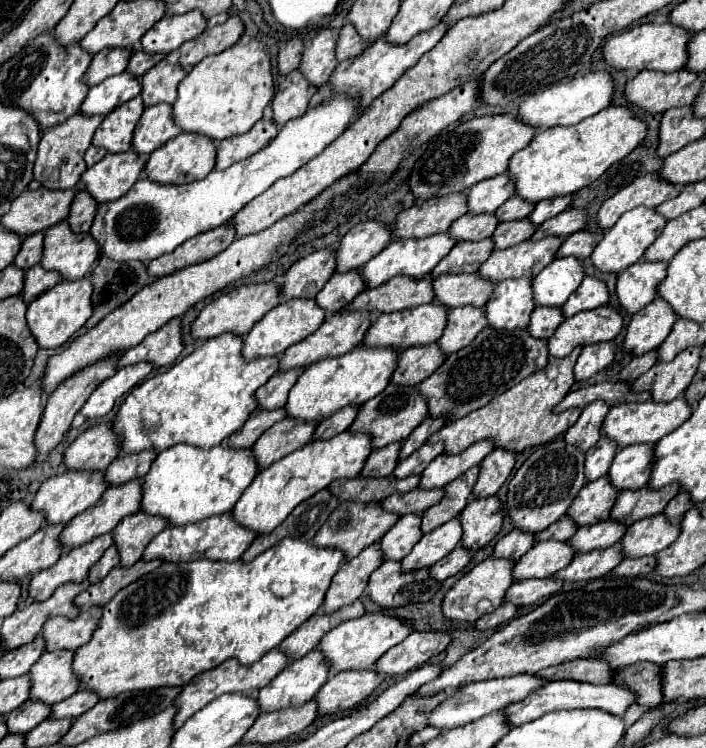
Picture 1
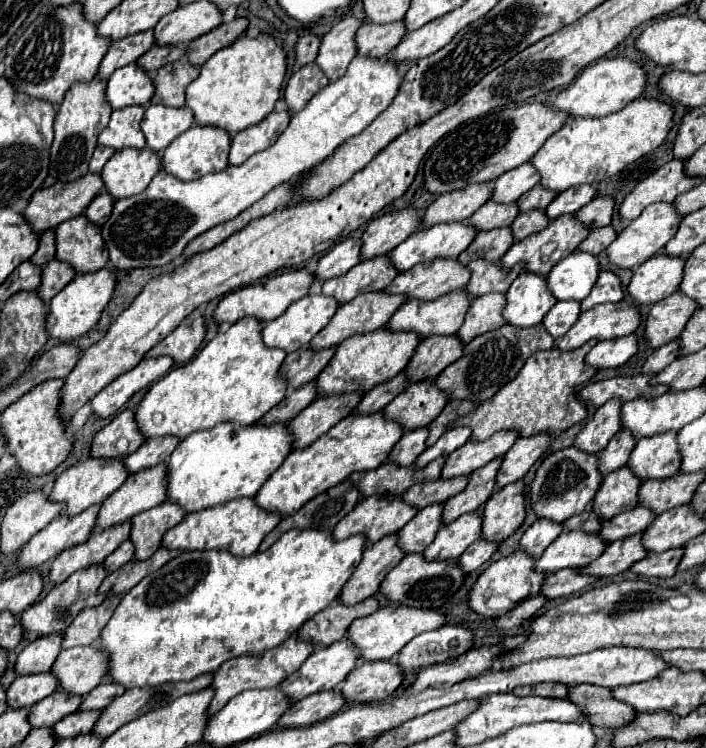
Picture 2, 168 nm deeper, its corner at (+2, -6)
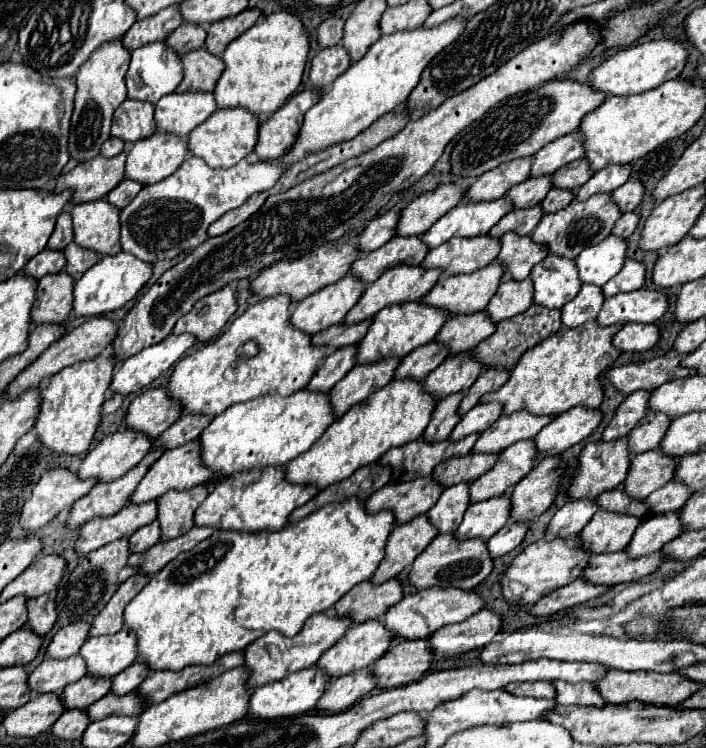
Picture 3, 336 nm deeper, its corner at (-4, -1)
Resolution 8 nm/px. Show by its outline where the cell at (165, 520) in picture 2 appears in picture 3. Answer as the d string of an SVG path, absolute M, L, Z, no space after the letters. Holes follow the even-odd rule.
M200 485L186 491L168 491L160 499L156 499L158 503L156 519L162 529L160 541L168 541L190 531L190 527L194 527L192 515L206 497L208 497L208 491L204 485Z

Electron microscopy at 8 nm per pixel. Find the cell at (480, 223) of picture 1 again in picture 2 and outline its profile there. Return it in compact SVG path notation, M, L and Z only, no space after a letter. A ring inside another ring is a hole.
M490 200L490 202L486 202L484 206L480 206L480 208L470 216L470 222L472 222L472 226L476 226L478 230L492 230L492 228L510 226L516 216L518 216L518 206L516 206L516 202L498 204L498 202L492 202L492 200Z

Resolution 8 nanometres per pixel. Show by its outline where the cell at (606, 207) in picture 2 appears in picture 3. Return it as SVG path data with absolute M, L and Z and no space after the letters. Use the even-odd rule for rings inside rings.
M626 181L622 187L614 189L610 195L612 195L612 201L620 207L622 213L626 211L634 211L642 199L642 193L644 193L644 187L640 185L640 181Z

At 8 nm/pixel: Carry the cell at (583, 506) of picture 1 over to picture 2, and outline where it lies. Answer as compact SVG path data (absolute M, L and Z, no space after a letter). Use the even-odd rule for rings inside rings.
M620 468L612 474L608 474L592 500L594 512L602 518L614 518L620 512L632 510L638 506L638 490L640 490L642 480L628 468Z

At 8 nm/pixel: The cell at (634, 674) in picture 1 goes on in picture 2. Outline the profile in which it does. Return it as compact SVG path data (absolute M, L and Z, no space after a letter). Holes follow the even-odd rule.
M592 684L572 686L568 690L568 700L582 708L584 720L592 722L592 726L616 728L630 722L636 716L636 712L628 704L616 702L612 698L612 690L602 686Z

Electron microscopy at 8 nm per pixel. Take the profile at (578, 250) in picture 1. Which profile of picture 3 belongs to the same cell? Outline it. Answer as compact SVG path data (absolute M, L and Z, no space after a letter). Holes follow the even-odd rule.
M624 213L620 219L618 219L618 223L614 225L614 229L612 229L612 233L610 235L616 235L616 237L622 237L622 239L626 239L626 237L630 237L632 233L634 233L634 229L636 229L636 225L638 225L638 213Z

